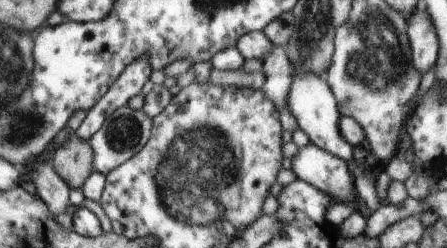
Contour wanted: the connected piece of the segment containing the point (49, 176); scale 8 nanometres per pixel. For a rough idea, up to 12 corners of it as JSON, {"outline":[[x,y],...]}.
{"outline":[[36,161],[27,179],[55,216],[66,212],[70,188],[51,162]]}

